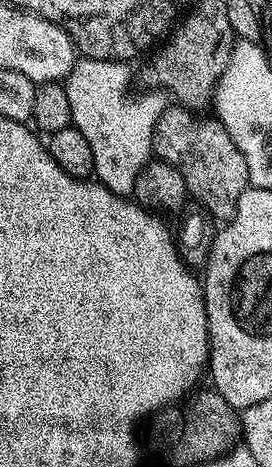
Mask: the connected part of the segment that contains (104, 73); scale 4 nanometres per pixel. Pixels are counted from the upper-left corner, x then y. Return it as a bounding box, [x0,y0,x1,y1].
[65,59,164,197]

